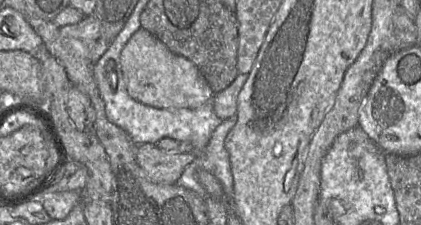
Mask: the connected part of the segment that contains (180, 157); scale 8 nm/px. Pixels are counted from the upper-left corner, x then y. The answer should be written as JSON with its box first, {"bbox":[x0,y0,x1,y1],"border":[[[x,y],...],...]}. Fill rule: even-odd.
{"bbox":[137,143,196,184],"border":[[[149,143],[139,145],[137,150],[137,161],[144,174],[159,184],[175,184],[196,157],[194,152],[173,153]]]}

